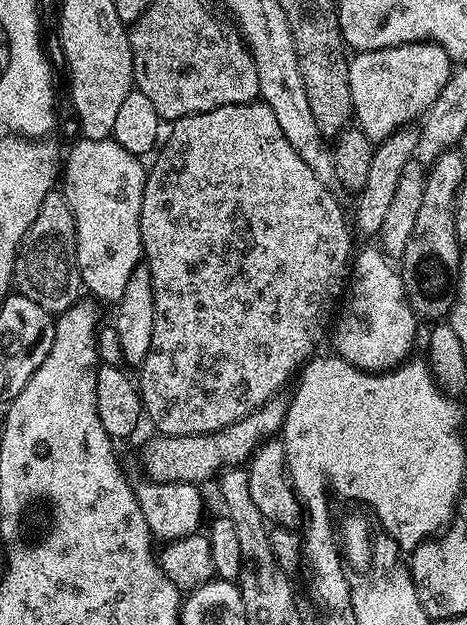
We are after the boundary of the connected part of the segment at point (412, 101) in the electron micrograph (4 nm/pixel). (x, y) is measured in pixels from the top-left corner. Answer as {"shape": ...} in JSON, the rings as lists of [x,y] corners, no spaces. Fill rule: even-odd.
{"shape":[[[410,42],[356,53],[349,61],[349,88],[354,121],[373,144],[422,119],[451,79],[451,57],[435,42]]]}

